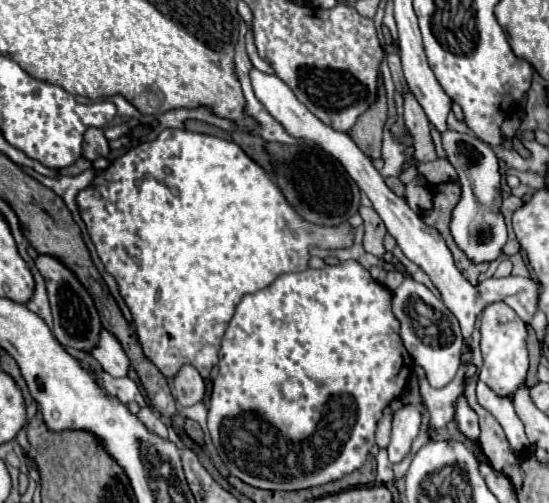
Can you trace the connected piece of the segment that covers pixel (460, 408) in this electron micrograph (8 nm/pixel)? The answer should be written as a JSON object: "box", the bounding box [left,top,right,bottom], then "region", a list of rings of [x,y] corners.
{"box":[456,392,480,440],"region":[[[464,392],[456,398],[456,422],[458,422],[458,428],[460,428],[470,440],[476,440],[476,438],[480,436],[478,414],[470,408]]]}

